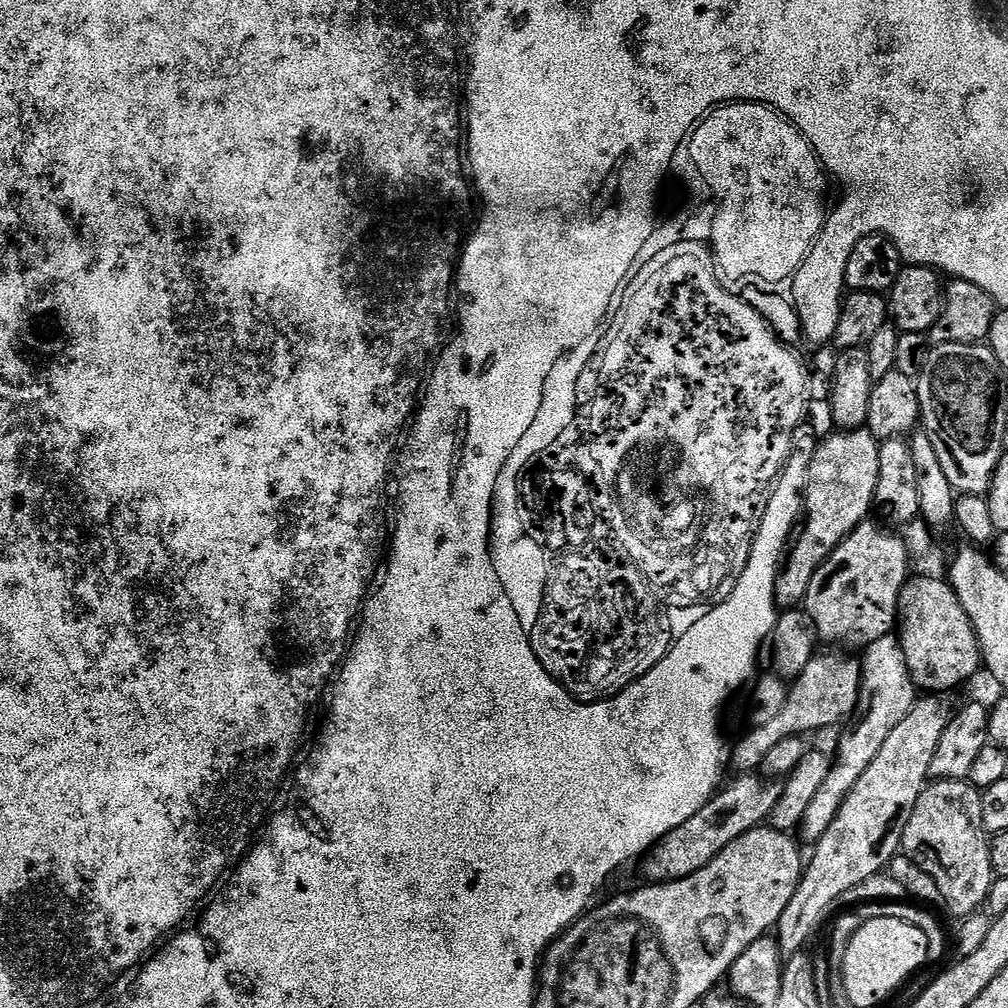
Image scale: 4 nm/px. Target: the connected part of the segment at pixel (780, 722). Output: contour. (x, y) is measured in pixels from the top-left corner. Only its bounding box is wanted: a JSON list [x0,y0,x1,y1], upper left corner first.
[730,650,862,774]

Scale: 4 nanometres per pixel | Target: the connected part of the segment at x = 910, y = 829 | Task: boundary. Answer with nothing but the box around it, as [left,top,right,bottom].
[900,779,994,918]

